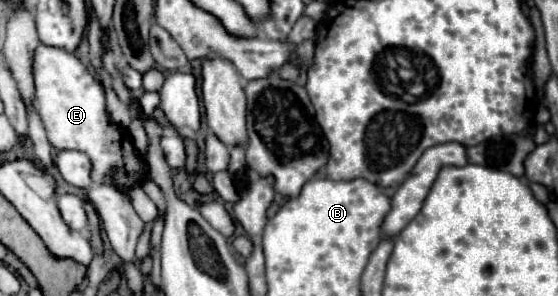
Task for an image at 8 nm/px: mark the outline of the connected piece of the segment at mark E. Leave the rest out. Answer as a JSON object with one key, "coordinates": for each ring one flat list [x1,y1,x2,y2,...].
{"coordinates":[[41,43,33,53,33,79,35,101,39,103,39,113,47,129,49,143,55,149,77,149,87,153,93,163,91,177,95,183,101,183,101,177,109,169,115,169,117,189,127,191,133,183,139,183,139,175,145,173,145,165,141,157,137,157,127,129,109,121,103,85,91,77,87,67,81,65,73,53]]}

